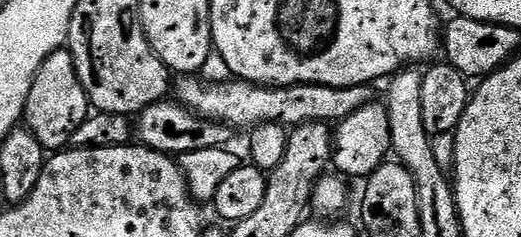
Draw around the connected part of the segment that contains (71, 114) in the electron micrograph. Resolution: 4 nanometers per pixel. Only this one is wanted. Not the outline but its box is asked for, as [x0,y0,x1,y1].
[23,47,89,151]

